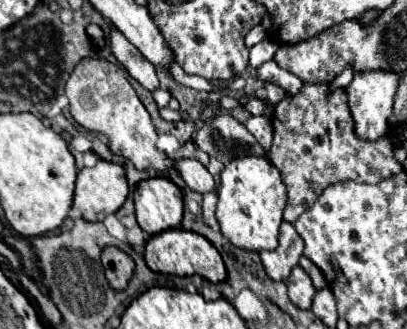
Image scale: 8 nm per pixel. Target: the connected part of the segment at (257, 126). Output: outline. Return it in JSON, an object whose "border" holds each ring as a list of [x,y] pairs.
{"border":[[[258,115],[258,117],[250,117],[244,125],[254,135],[256,143],[262,145],[268,151],[270,143],[272,143],[272,123],[270,123],[270,119],[264,117],[264,115]]]}

